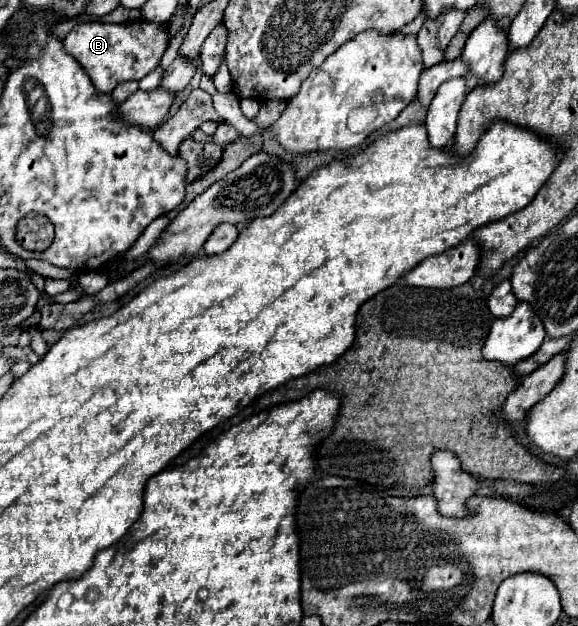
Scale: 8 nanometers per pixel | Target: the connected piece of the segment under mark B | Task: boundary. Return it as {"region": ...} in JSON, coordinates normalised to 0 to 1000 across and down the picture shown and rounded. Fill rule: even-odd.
{"region":[[[237,32],[227,38],[185,38],[185,35],[137,35],[109,64],[112,83],[123,86],[154,118],[164,144],[175,150],[192,150],[196,141],[220,128],[244,128],[261,112],[272,109],[285,77],[292,67],[292,54],[282,42]]]}

